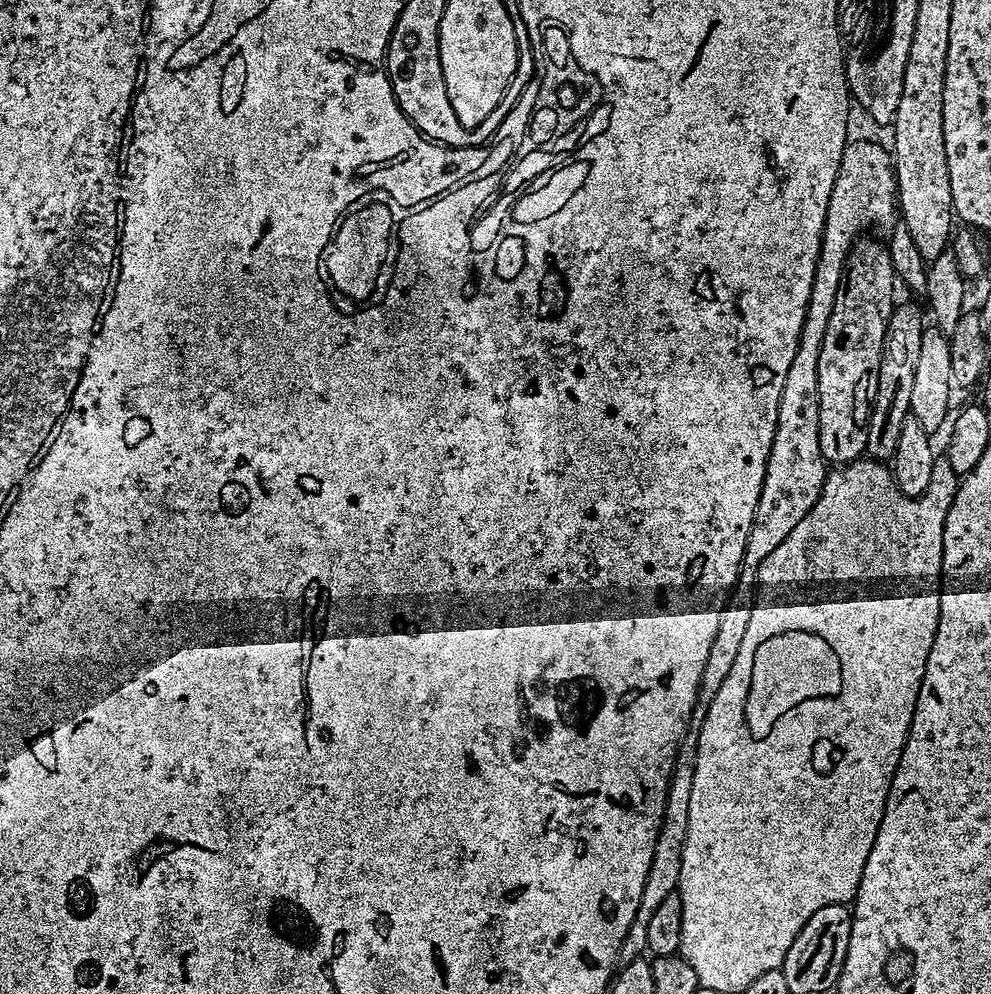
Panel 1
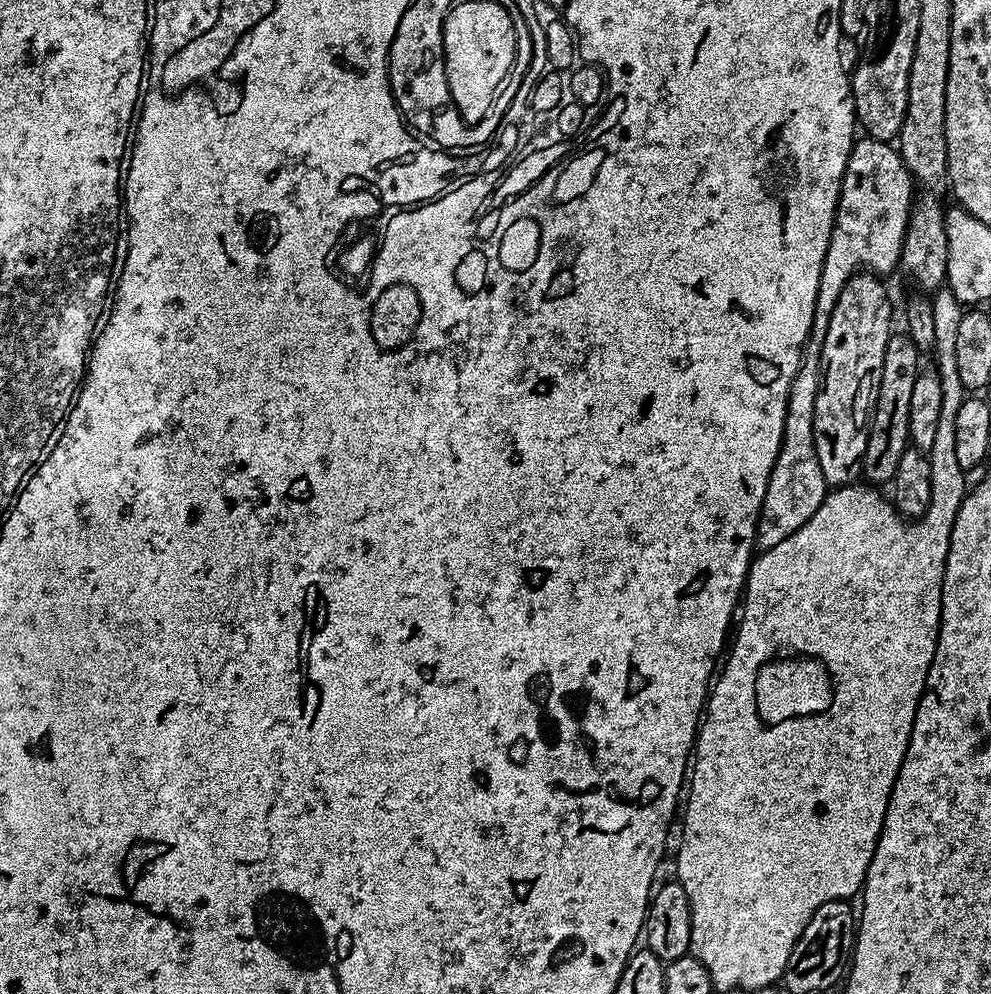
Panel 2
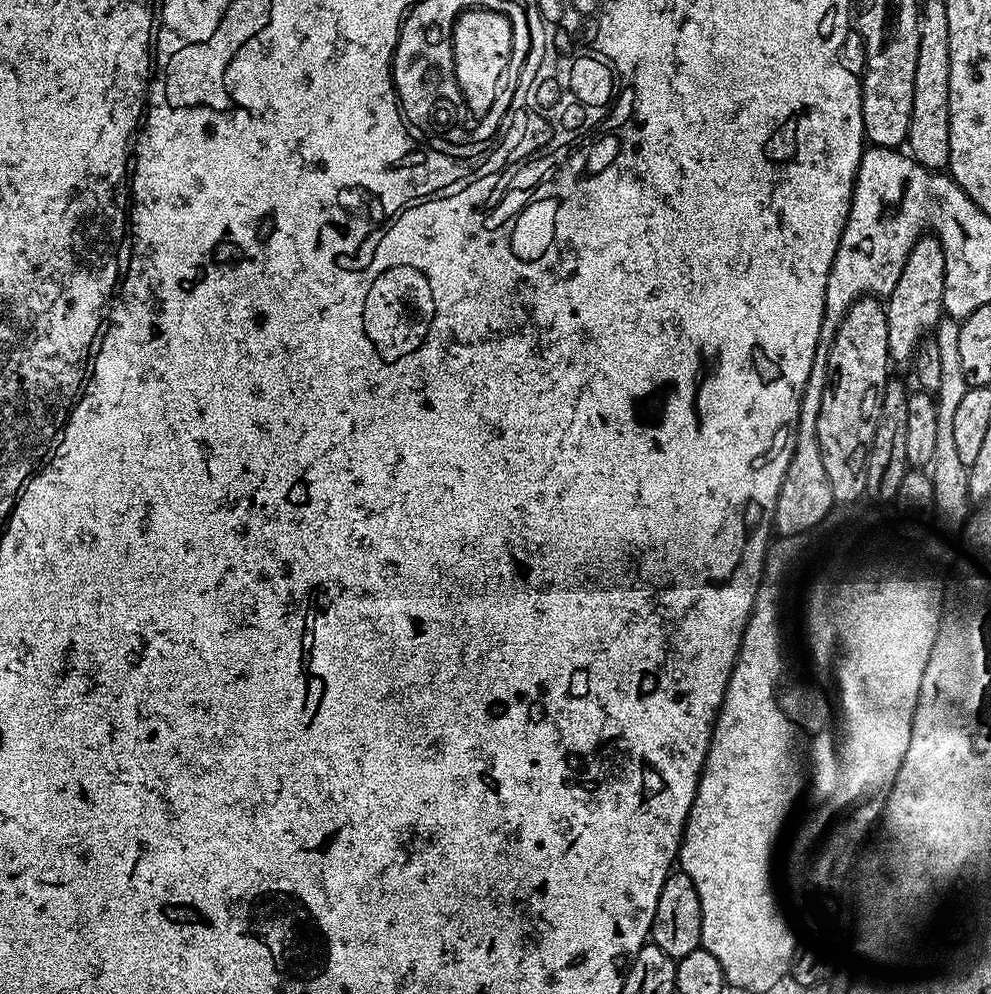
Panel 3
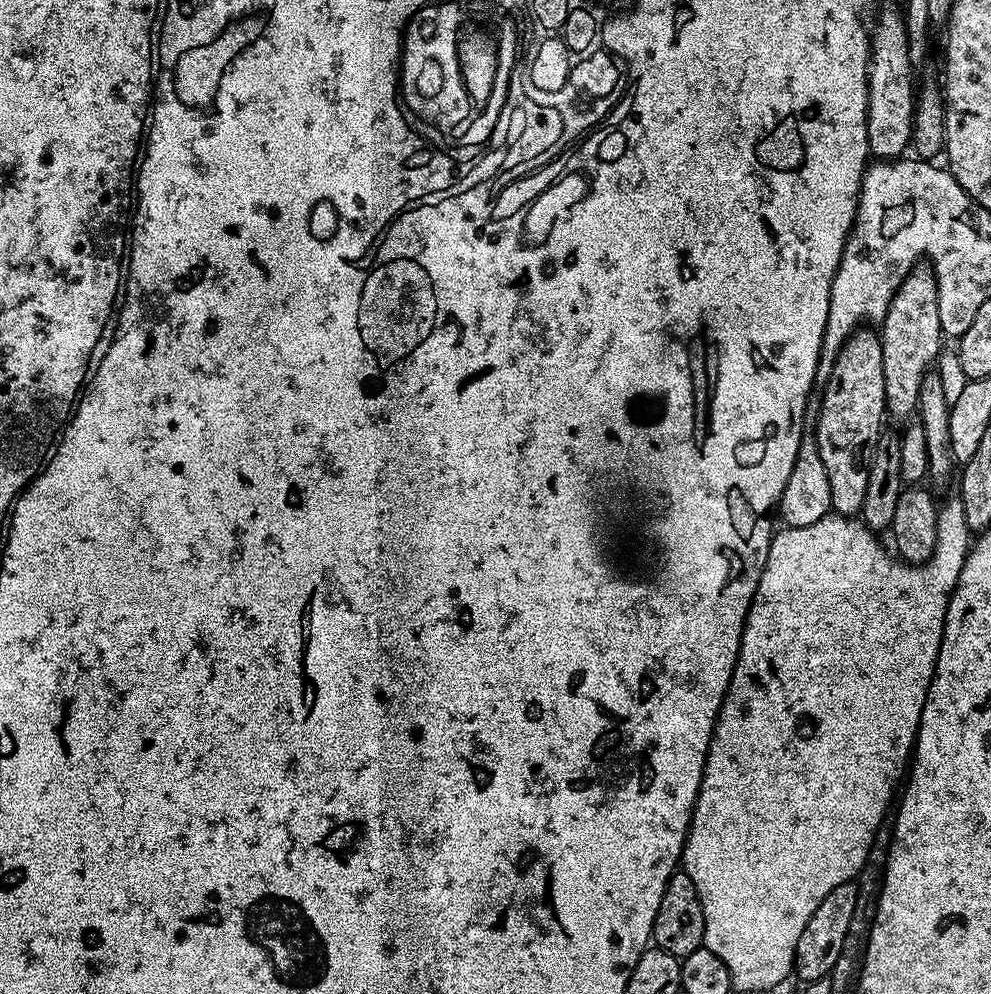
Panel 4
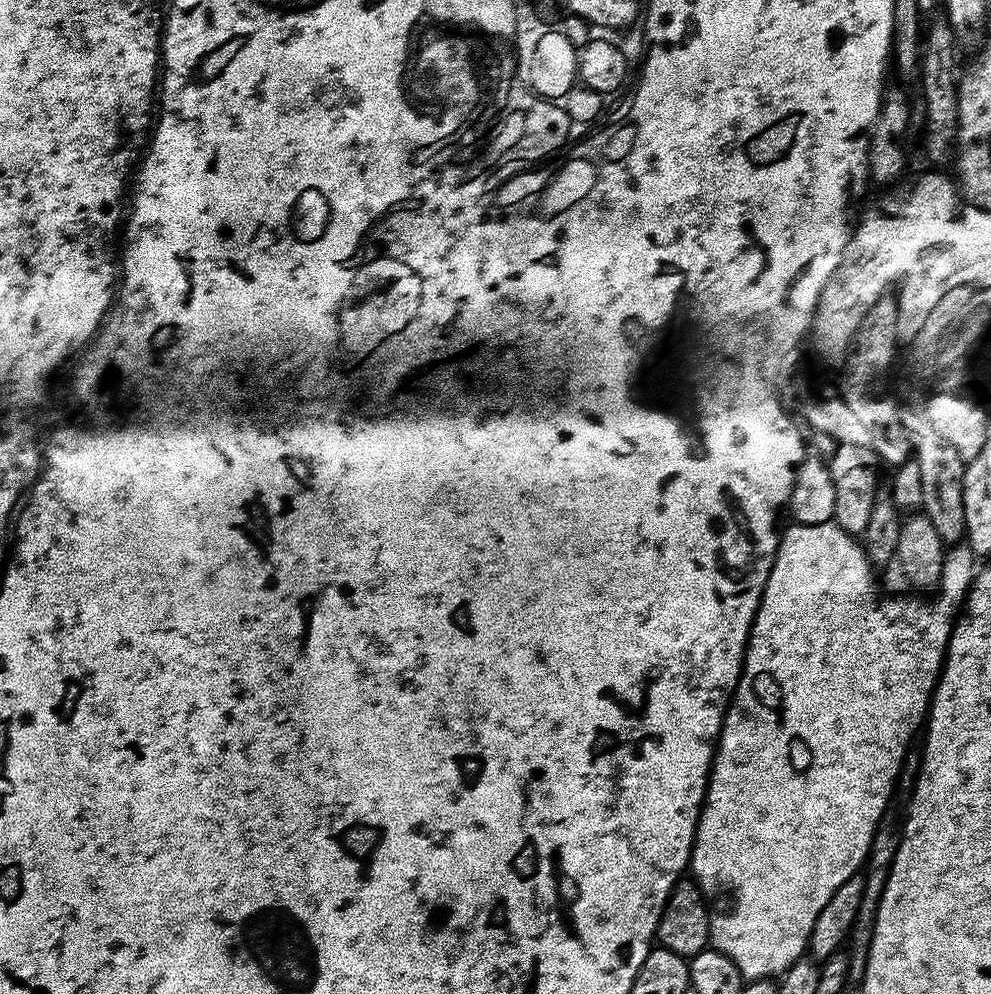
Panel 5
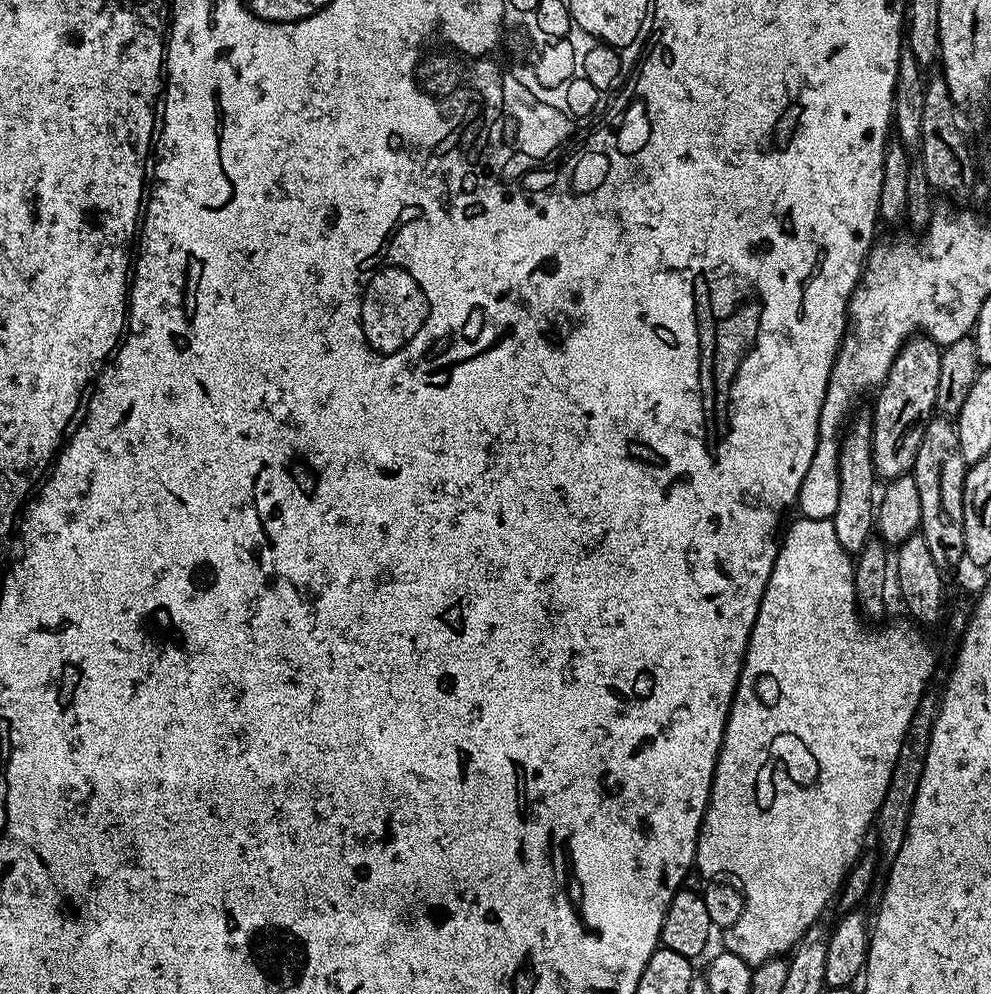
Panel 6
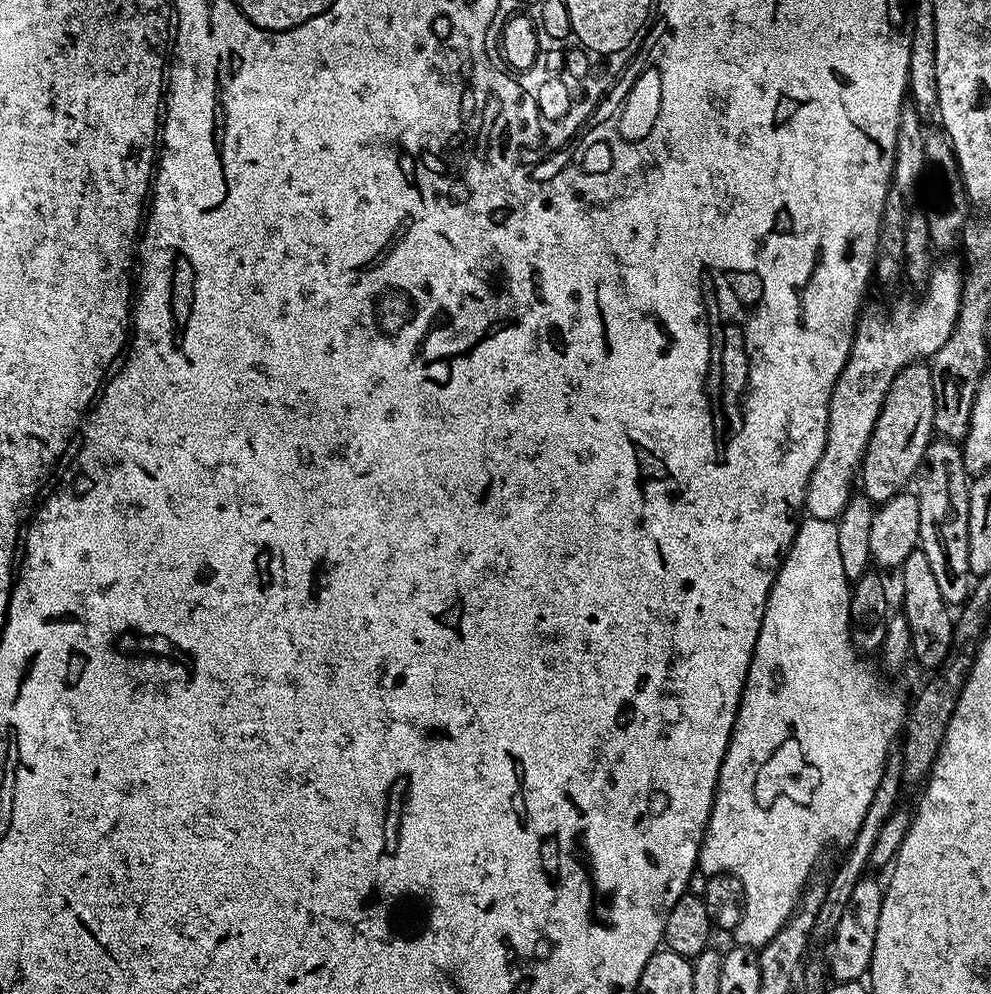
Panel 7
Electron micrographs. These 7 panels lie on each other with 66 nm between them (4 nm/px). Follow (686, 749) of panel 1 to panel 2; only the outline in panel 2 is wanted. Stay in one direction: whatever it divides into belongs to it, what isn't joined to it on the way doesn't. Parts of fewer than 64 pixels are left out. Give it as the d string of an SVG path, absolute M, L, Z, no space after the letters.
M870 135L853 143L842 178L830 246L826 246L826 258L822 262L814 322L802 349L800 369L790 386L782 446L768 479L766 498L760 511L760 525L756 527L756 543L761 549L778 546L778 542L790 538L794 530L810 522L814 510L822 506L824 497L830 491L830 486L824 481L822 466L818 466L814 446L814 402L818 402L820 393L820 351L826 338L830 314L838 302L838 294L842 294L844 283L857 270L867 270L873 274L897 271L908 214L914 199L912 188L912 176L899 151L891 143L876 140Z

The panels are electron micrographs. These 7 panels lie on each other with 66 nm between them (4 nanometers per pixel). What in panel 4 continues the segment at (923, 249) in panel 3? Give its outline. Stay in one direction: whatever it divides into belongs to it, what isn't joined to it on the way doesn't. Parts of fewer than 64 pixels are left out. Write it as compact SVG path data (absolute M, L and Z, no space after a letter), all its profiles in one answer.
M918 263L908 271L890 302L888 313L879 325L878 335L882 342L882 374L887 415L908 416L911 412L913 415L920 402L922 378L937 363L942 351L940 291L936 285L936 270L931 263Z

